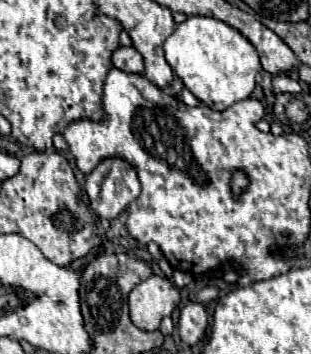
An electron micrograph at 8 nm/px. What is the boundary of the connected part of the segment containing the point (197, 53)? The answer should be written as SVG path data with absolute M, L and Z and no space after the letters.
M189 16L185 22L177 24L163 48L169 66L183 80L185 88L189 88L211 110L221 112L231 104L249 98L255 90L255 78L261 70L255 46L239 30L217 18Z

